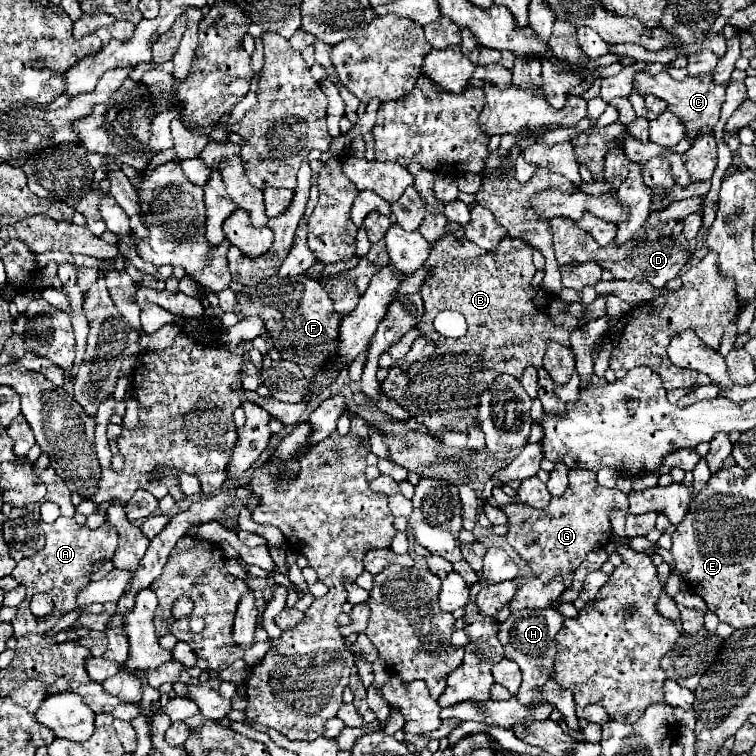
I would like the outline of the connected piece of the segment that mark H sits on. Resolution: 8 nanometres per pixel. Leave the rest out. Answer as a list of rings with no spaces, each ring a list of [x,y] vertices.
[[[541,608],[541,610],[517,610],[511,612],[505,622],[499,624],[499,642],[503,644],[505,658],[519,664],[523,682],[515,698],[523,706],[533,706],[537,702],[545,702],[541,696],[541,686],[549,682],[555,674],[555,658],[557,658],[557,640],[555,634],[561,628],[565,616],[555,608]]]

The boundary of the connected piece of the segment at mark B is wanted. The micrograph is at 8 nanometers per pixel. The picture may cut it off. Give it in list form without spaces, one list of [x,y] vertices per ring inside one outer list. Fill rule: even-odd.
[[[449,232],[433,242],[425,262],[429,278],[419,290],[427,318],[419,326],[423,336],[437,342],[437,352],[413,362],[407,370],[391,366],[387,378],[379,384],[381,394],[405,408],[411,418],[425,422],[425,428],[431,432],[467,434],[471,426],[479,426],[479,396],[499,374],[521,378],[527,366],[541,368],[541,358],[549,342],[561,342],[569,348],[573,330],[605,314],[607,296],[599,294],[595,302],[583,308],[585,318],[575,318],[567,312],[569,304],[565,300],[541,288],[535,290],[531,286],[535,274],[531,254],[533,248],[529,244],[511,236],[505,236],[497,250],[481,250],[467,238],[455,238]],[[445,304],[447,308],[461,312],[469,324],[467,334],[459,340],[445,338],[431,326]]]

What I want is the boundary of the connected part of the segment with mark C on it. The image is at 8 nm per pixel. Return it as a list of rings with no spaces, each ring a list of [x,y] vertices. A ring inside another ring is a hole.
[[[639,70],[639,72],[635,72],[633,90],[637,90],[643,96],[653,94],[657,98],[663,98],[667,102],[667,108],[683,122],[685,138],[689,138],[689,142],[695,142],[695,138],[697,138],[697,134],[693,134],[693,132],[699,132],[701,128],[715,128],[715,124],[719,122],[721,104],[725,100],[725,88],[723,86],[713,86],[711,76],[705,76],[705,78],[687,76],[683,82],[677,82],[667,72],[661,72],[661,74],[653,76],[645,70]]]

